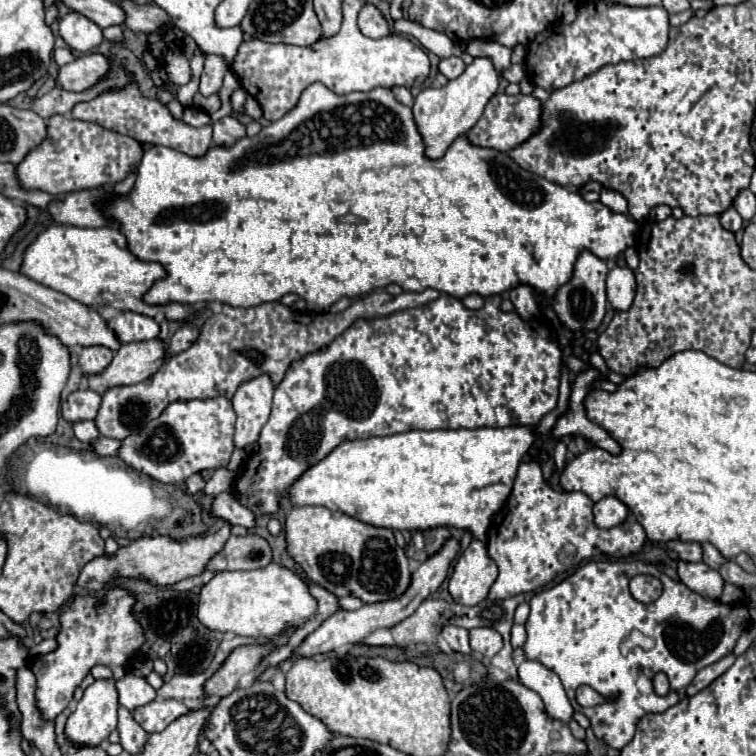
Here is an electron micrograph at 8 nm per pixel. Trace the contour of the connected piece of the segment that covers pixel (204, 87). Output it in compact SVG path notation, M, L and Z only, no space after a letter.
M209 55L209 59L205 59L205 69L201 73L199 93L205 95L205 97L217 93L223 85L223 75L225 73L227 73L225 63L221 63L221 59L217 59L215 55Z

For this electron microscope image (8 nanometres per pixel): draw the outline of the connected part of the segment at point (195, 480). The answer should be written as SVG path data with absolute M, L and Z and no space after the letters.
M191 475L187 481L185 481L185 493L187 495L197 495L201 491L201 487L205 485L205 481L201 479L201 475Z

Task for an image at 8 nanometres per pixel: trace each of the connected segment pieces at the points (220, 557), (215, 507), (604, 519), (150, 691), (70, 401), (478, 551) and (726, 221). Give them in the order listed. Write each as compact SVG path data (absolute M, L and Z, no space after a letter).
M249 533L245 537L231 535L223 551L209 561L207 569L213 569L213 571L259 569L259 567L267 567L271 563L271 557L273 557L273 551L263 537L255 533Z
M229 491L225 493L219 493L215 499L213 499L213 505L211 505L211 515L213 517L219 517L223 521L229 521L233 525L241 525L241 527L247 527L251 529L255 525L255 515L241 507L241 503L237 501L237 497Z
M605 497L595 503L593 517L595 517L597 527L611 529L611 527L617 527L629 519L629 509L617 497Z
M127 673L123 679L115 683L119 693L119 705L127 707L129 711L135 711L137 707L143 707L155 699L155 689L143 679L133 673Z
M79 389L71 393L63 403L61 403L61 413L67 423L77 423L77 421L93 421L97 417L97 411L101 407L101 395L89 389Z
M473 539L461 553L449 579L449 593L455 603L477 605L487 599L491 585L497 579L497 565L487 555L485 543Z
M729 207L729 211L723 211L719 215L719 219L721 219L721 225L727 231L731 231L731 233L737 233L739 229L743 229L743 219L741 219L741 215L733 207Z

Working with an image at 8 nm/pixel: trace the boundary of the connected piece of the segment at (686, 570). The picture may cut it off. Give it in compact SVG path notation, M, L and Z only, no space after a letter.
M677 561L677 575L681 583L685 583L691 591L719 599L723 589L723 579L717 575L715 569L707 567L705 563L689 563L689 561Z

